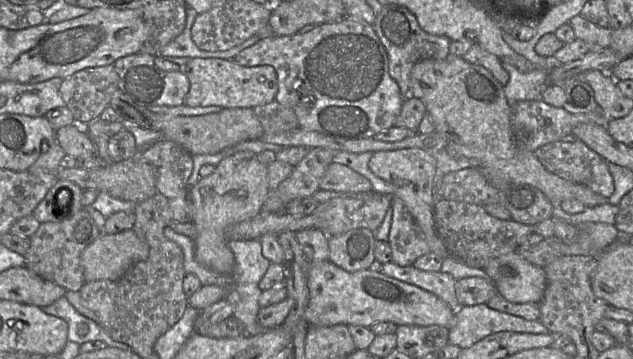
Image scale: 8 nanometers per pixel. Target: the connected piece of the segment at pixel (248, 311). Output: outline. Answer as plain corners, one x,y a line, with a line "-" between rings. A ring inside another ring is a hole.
170,225
165,227
164,234
169,240
175,242
177,245
181,247
184,256
184,271
186,274
196,275
200,280
201,285
203,286
217,285
225,288
226,295
224,299
230,302
231,304
233,304
235,308
235,312
233,316
235,316
244,325
243,337
251,337
251,336
259,335
264,333
267,329
270,329
270,328
264,328
258,321
258,312
261,308
261,306
259,305
259,297
262,293
262,290
259,288
259,282
266,273
270,264
270,261
262,255
262,246
259,239
228,240
228,246
234,254
235,265
230,275
222,275
197,261
197,259
195,258
194,240
192,238
175,232

